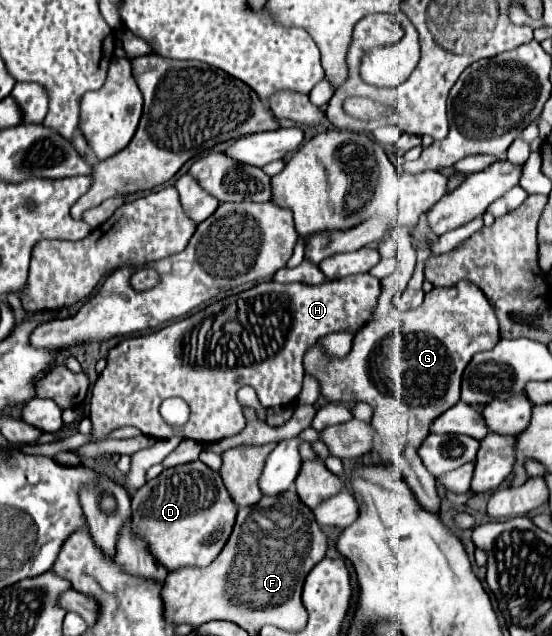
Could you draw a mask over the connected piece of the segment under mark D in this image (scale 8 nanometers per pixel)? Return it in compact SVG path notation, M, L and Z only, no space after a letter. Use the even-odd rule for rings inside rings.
M201 460L163 470L133 494L131 508L133 532L149 540L153 556L157 556L169 572L179 566L211 564L229 540L237 516L237 504L227 492L221 474L207 468Z

